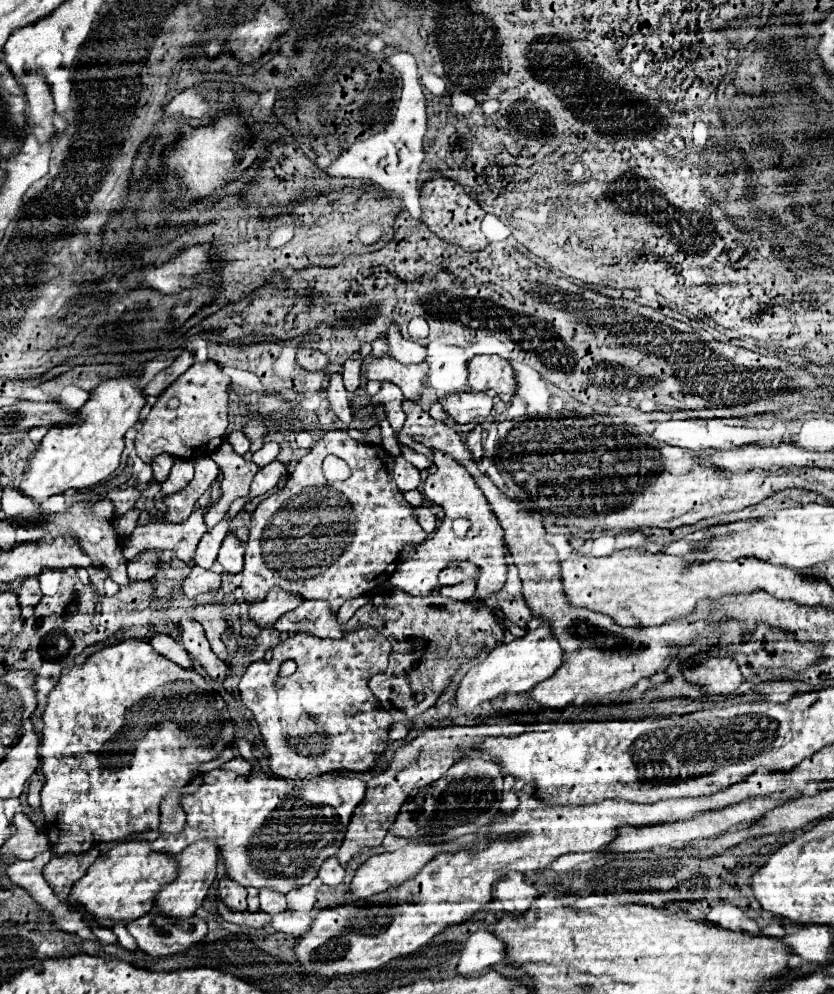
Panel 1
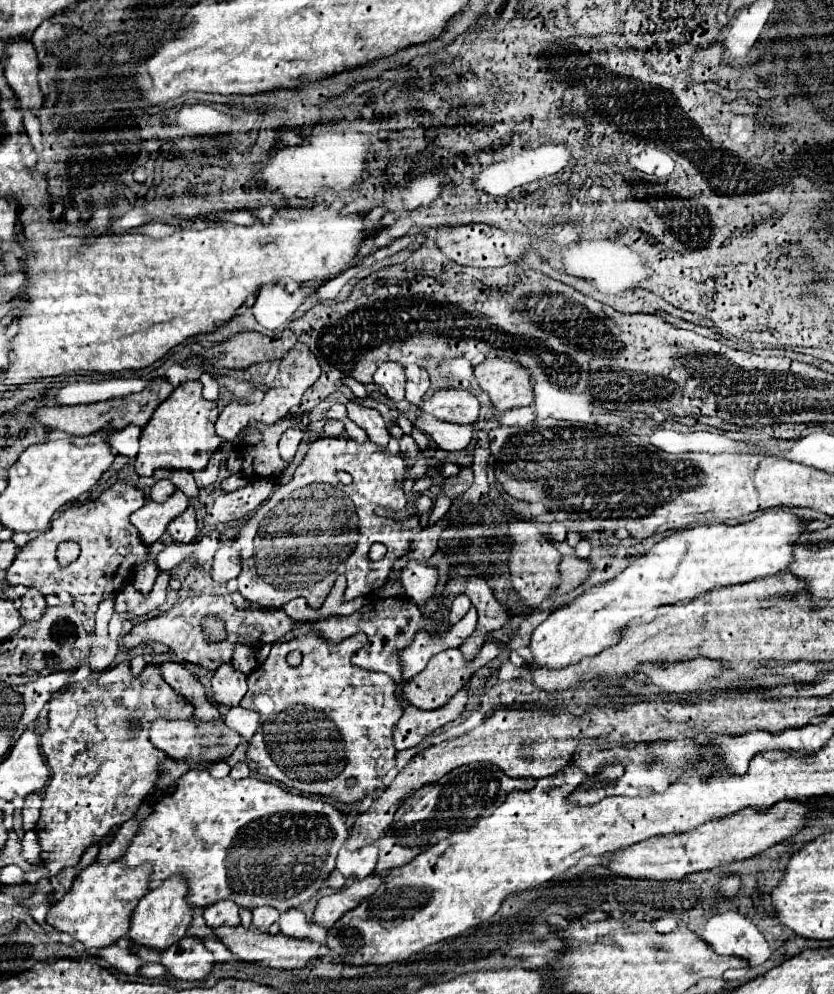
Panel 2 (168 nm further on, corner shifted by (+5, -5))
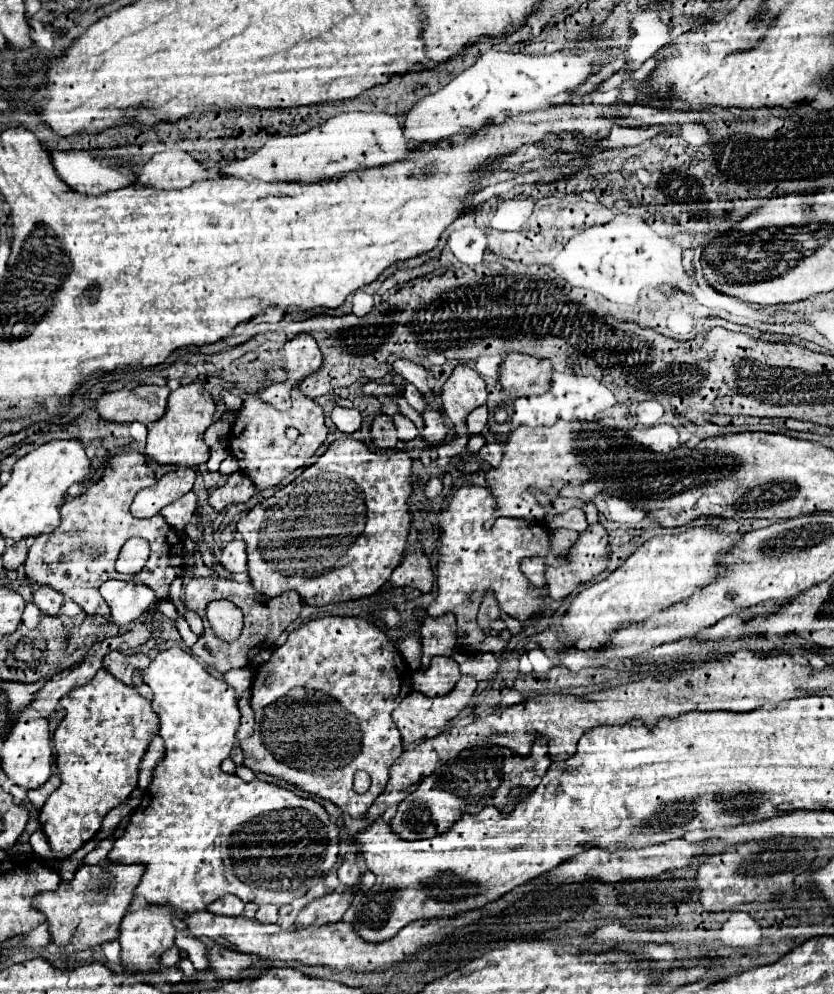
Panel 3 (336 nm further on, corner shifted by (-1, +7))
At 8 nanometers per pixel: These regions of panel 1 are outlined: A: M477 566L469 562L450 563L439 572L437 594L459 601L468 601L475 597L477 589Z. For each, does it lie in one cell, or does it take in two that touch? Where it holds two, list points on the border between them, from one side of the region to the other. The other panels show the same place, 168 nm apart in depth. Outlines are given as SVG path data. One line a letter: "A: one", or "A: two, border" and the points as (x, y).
A: two, border (476, 579), (468, 578), (457, 583), (440, 586)

